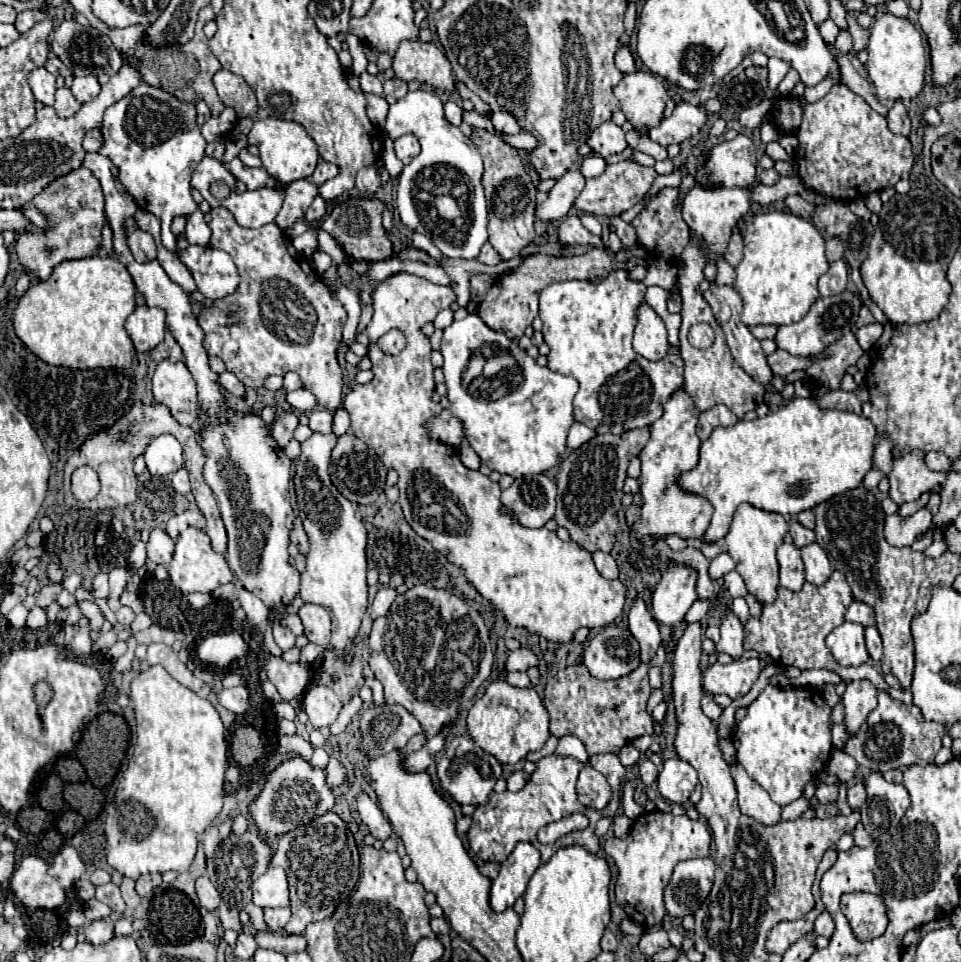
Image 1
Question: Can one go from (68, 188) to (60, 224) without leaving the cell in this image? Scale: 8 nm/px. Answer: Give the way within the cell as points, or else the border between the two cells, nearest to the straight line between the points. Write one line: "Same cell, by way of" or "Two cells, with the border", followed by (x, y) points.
Same cell, by way of (58, 212)

